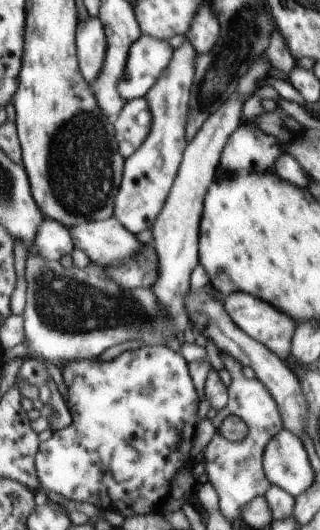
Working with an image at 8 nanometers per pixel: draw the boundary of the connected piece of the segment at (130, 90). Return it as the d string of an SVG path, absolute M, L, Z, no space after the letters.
M142 35L130 46L125 73L117 83L117 94L124 101L144 98L172 56L173 48L168 41Z

